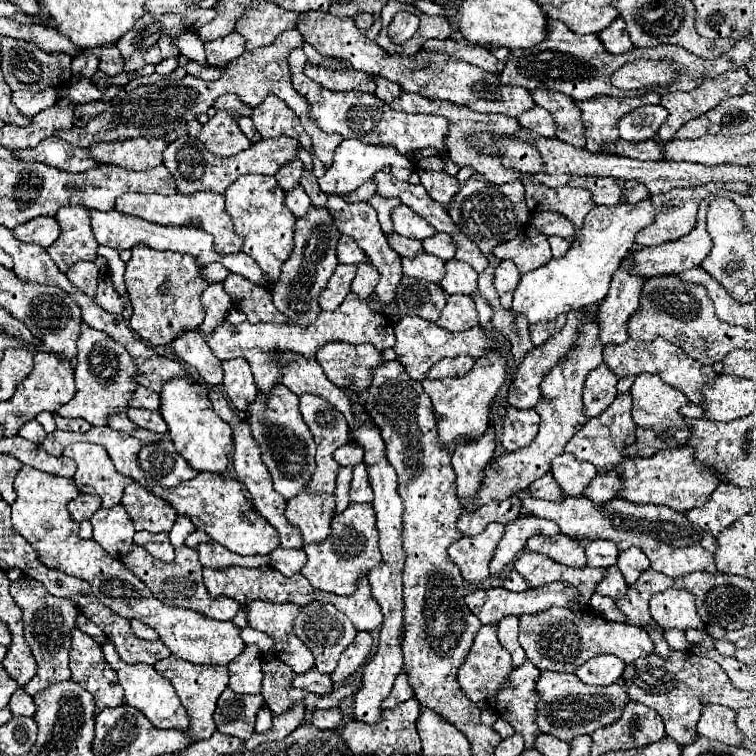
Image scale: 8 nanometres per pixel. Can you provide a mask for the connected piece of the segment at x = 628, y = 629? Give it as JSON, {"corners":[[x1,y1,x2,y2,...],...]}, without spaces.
{"corners":[[551,607,537,615,519,615,519,643,525,649,527,659,541,671,549,669,565,673,573,673,579,665,599,653,613,653,623,663,631,663,653,653,653,639,645,629,607,621,593,611,571,613,561,607]]}

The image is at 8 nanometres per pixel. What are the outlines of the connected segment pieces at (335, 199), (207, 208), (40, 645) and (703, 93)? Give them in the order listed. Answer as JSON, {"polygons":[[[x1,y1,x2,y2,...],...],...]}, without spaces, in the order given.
{"polygons":[[[307,169,303,173,303,179,301,179,301,187,305,189,305,193,311,197,313,205,315,207,327,207,327,211,331,213,337,229,341,231,341,235,349,235,357,241,357,245,365,251,365,255,371,259,371,263,379,269,381,273,381,279,375,287,375,295,379,297,379,301,389,309,389,311,395,311,397,305,395,305,395,293,397,293,397,285,403,277,401,273,401,257,397,251,393,251,385,239,385,233,381,231,379,227,379,221,377,221,377,213,375,209,369,205,369,203,351,203,351,201,345,201,343,197,339,195,327,195,323,191,319,191,319,185,317,185,317,179,311,175,311,171]],[[125,193,115,201,115,209,133,217,141,217,149,223,157,225,171,225,171,227,187,227,195,225,215,237,215,251,217,253,239,253,243,249,243,239,235,235,235,227,231,217,225,211,225,199,219,193,193,193,193,195,143,195,143,193]],[[23,575,21,579,11,583,11,597,23,611,23,625,25,625,25,641,33,651,33,657,37,661,37,673,23,689,27,695,35,695,41,689,65,681,71,677,69,671,69,651,71,651,71,631,75,627,75,615,77,609,73,603,65,597,53,597,43,583]],[[743,65,743,67,737,67,735,71,727,71,727,73,719,75,719,77,705,79,697,89,693,89,693,91,689,91,689,93,681,93,681,91,677,91,677,93,665,93,665,95,661,97,661,105,669,111,669,117,667,117,665,123,661,125,657,137,659,137,661,141,665,141,665,143,671,141,671,139,675,137,677,129,679,129,683,123,687,123,689,119,695,119,695,117,703,115,705,111,717,107,717,103,723,101,723,99,727,99,727,97,735,97,735,95,745,93,745,87,747,87,749,81,751,81,751,75,747,75,747,69,745,69,745,65]]]}

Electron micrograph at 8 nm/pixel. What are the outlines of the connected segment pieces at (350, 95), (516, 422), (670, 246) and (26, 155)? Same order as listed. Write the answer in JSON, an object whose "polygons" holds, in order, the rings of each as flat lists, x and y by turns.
{"polygons":[[[293,49,289,53,289,67,291,67,293,87,297,89,297,93,301,97,307,99,309,117,311,117,311,121,317,123,317,127,321,131,337,133,337,135,341,135,345,139,359,139,359,141,371,143,371,145,393,145,405,157,411,157,413,153,423,151,427,147,433,147,433,149,441,151,447,175,455,177,459,173,459,167,451,161,451,157,447,155,447,147,445,147,445,137,447,137,447,131,449,131,447,119,435,117,435,115,397,113,387,103,383,103,381,99,377,99,371,93,361,93,361,91,339,93,339,91,323,89,315,81,305,77,305,73,303,73,305,63,307,63,307,57,305,57,305,53,301,49]],[[507,407,503,417,501,443,507,451,517,451,527,447,539,431,539,415,533,409,515,409]],[[705,199,699,205,697,225,691,229,689,235,677,241,671,241,671,243,643,247,635,251,633,273,643,275,643,277,655,277,661,273,667,275,667,273,677,273,677,271,685,271,691,267,699,267,713,247,711,237,707,233,707,223,705,223,707,207,709,207,709,201]],[[49,137,33,149,15,151,15,157,23,161,39,161,49,167,57,167,61,171,71,171,71,173,81,173,93,167,101,167,97,159,91,159,89,149,73,147,57,137]]]}

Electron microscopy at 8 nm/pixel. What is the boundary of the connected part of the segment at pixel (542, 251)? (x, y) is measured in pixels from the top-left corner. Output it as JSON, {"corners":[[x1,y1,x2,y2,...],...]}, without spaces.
{"corners":[[525,229,515,239,501,243,499,247,493,249,493,255,497,259,515,261,515,265,521,273,537,269,537,267,549,263,553,257,547,237,541,235,539,231,533,231,533,229]]}

